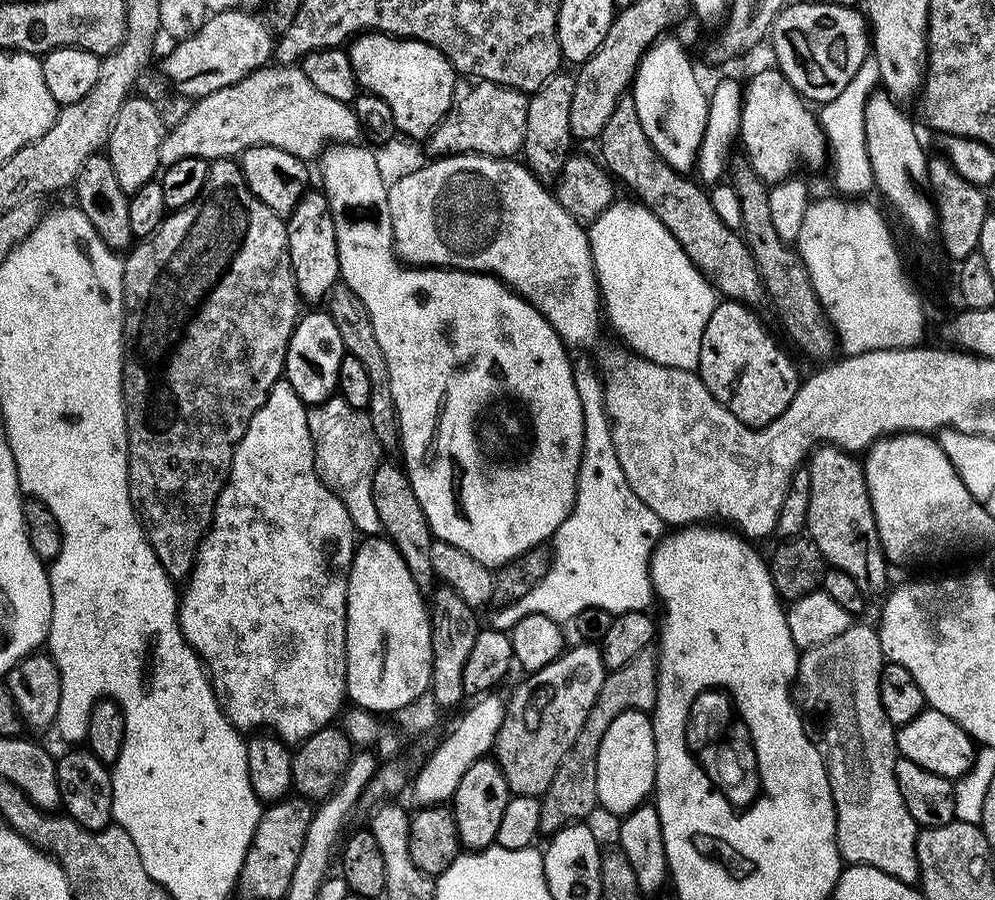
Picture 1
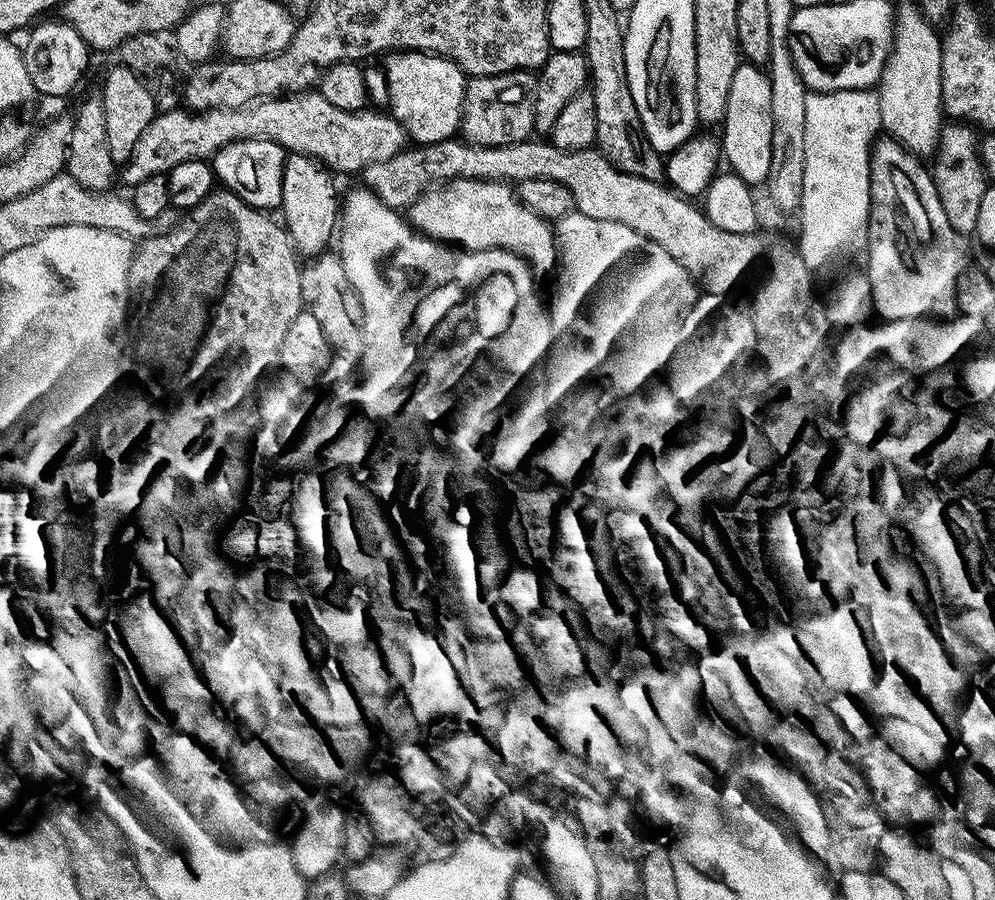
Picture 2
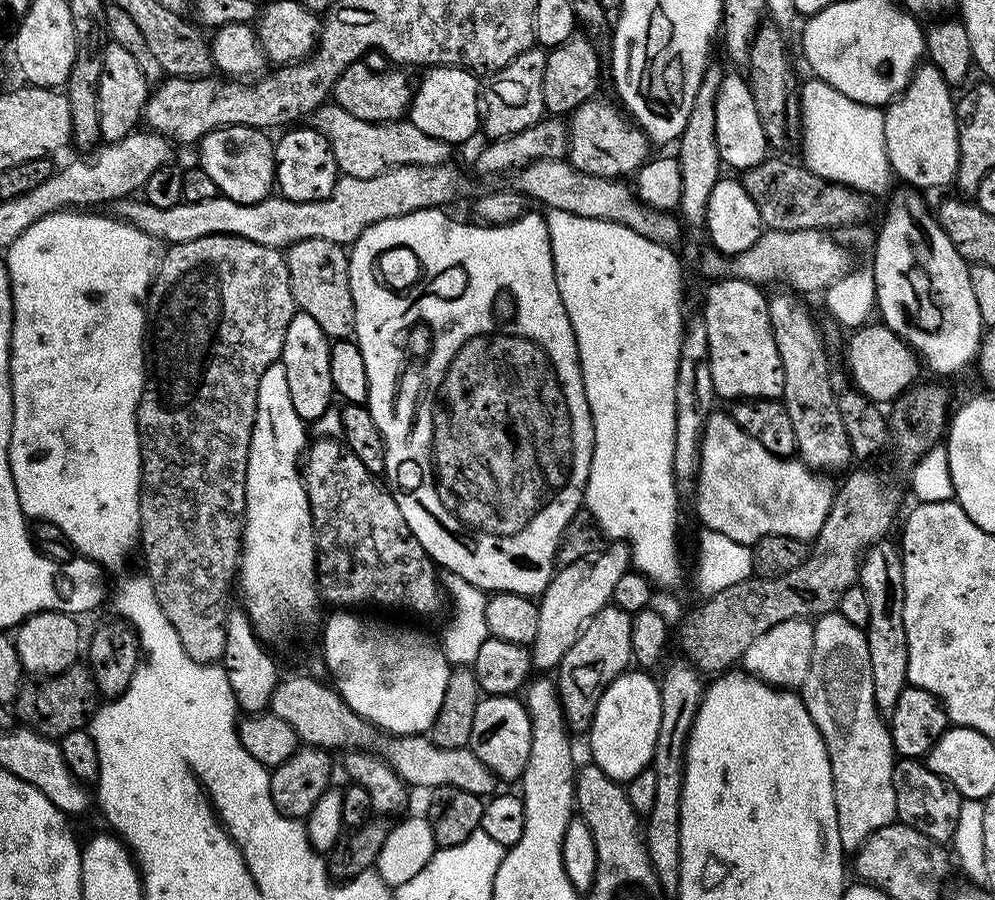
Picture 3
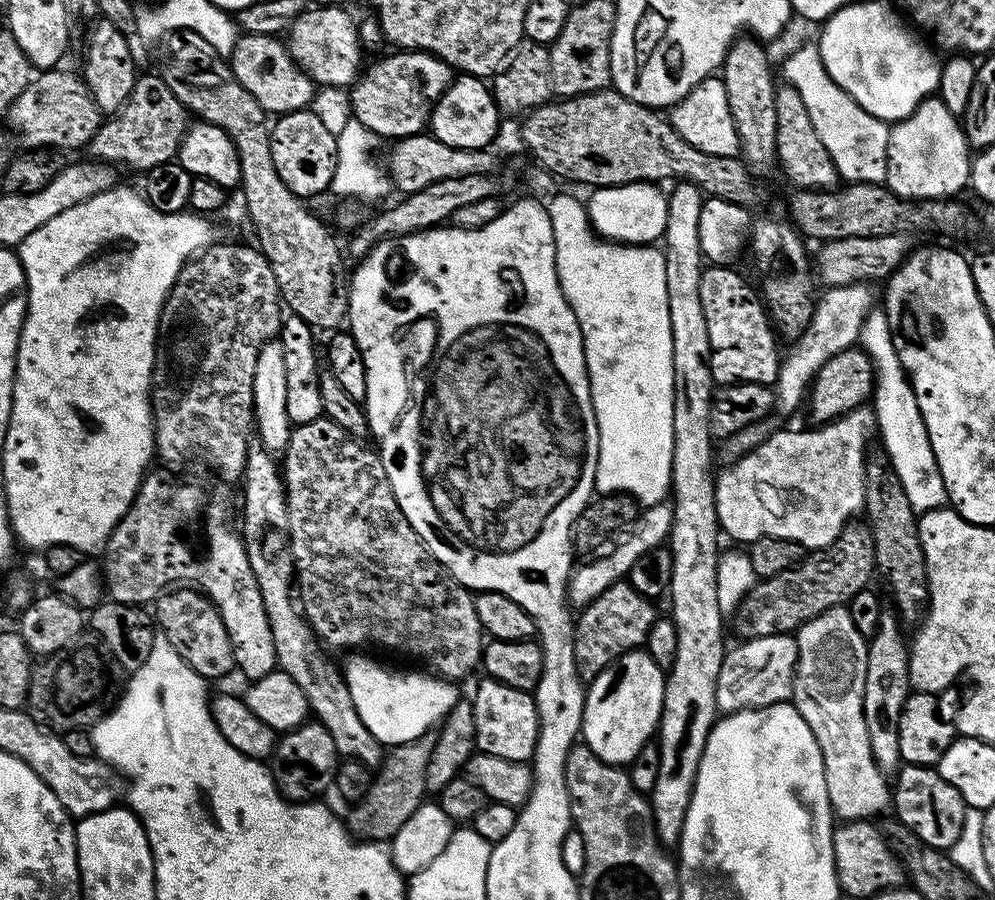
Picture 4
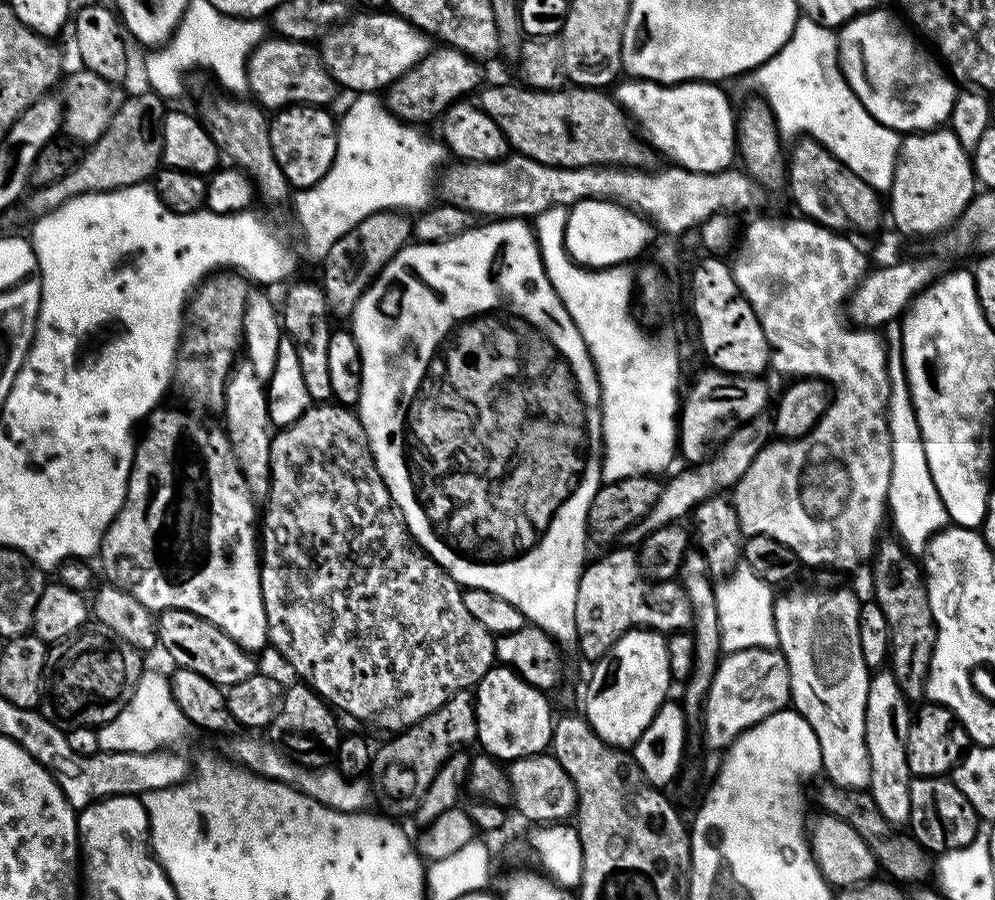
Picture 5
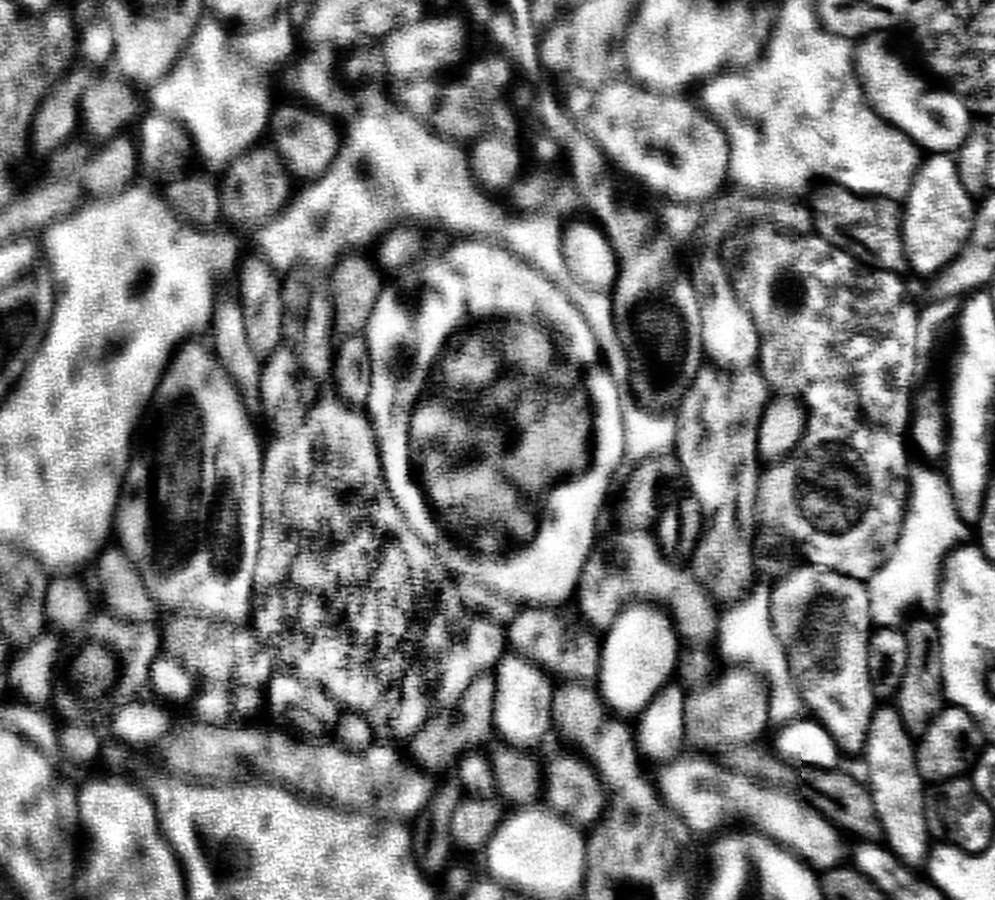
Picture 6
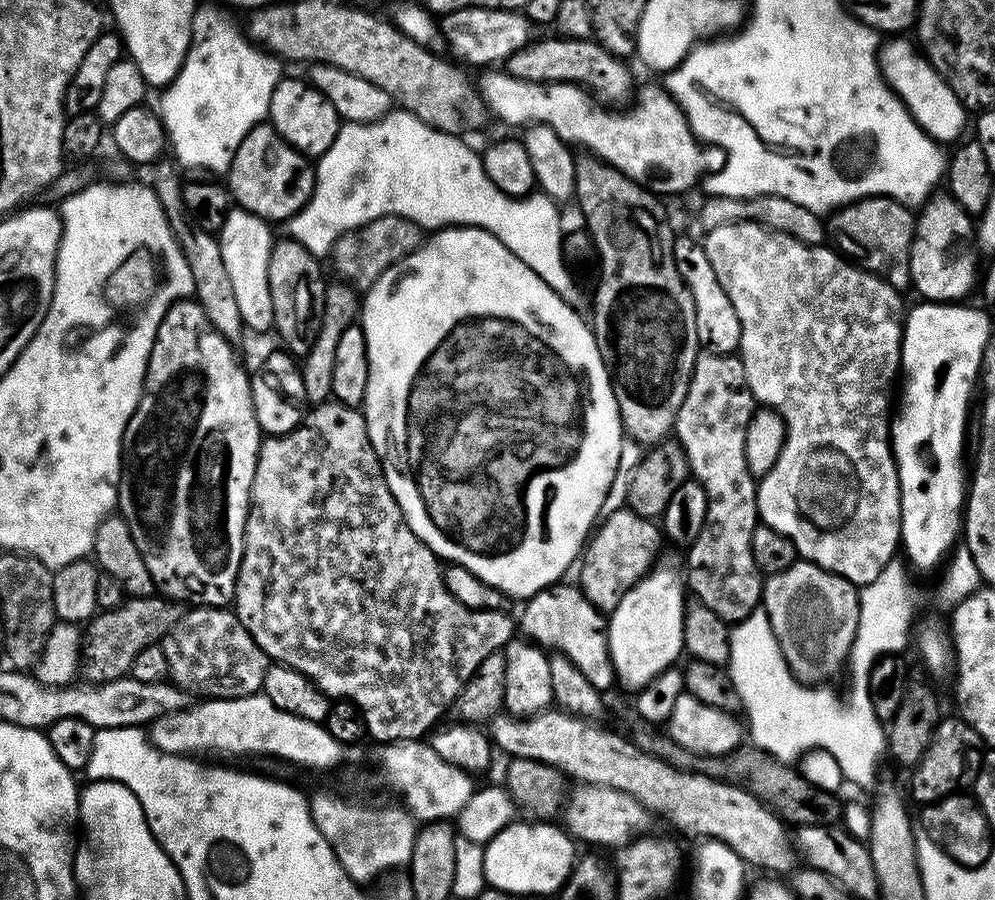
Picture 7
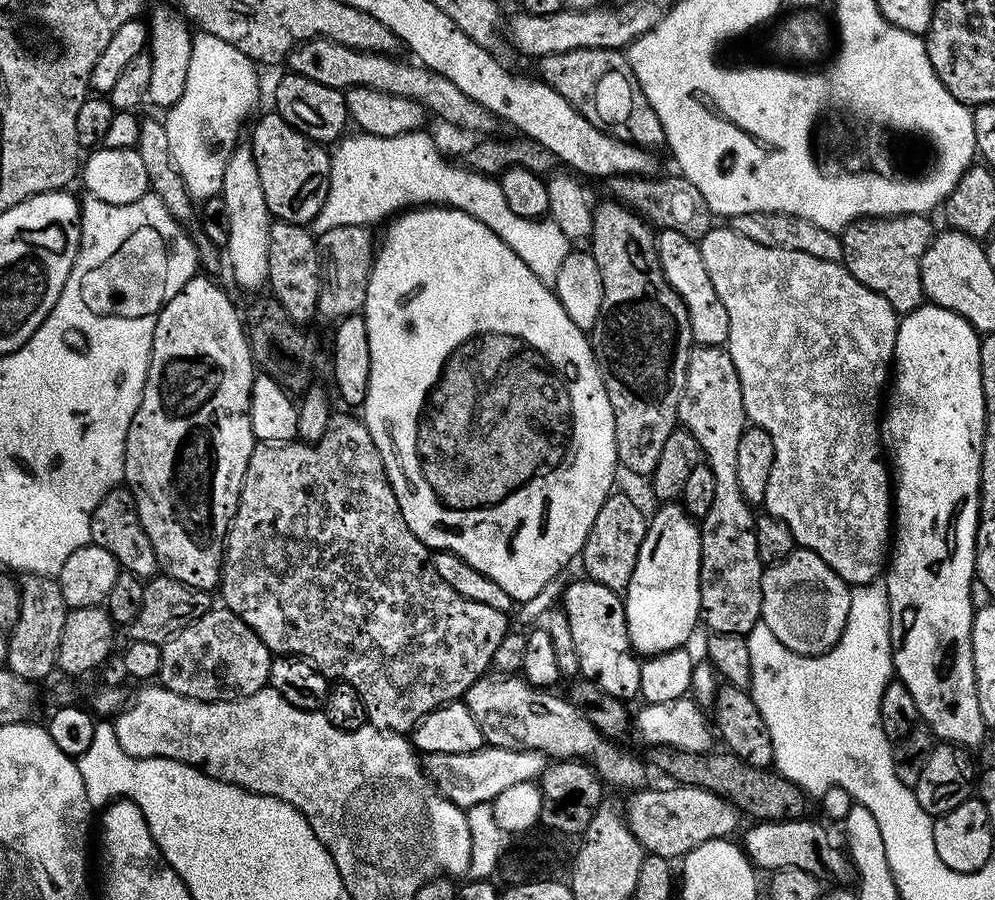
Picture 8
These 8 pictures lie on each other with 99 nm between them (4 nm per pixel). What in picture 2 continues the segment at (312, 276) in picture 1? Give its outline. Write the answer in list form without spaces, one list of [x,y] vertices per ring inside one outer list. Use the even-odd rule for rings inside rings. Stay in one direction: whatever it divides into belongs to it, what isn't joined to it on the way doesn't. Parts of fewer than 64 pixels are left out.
[[[291,153],[284,161],[282,178],[282,202],[279,211],[284,212],[283,227],[293,248],[304,258],[315,258],[329,251],[331,242],[338,232],[338,213],[342,204],[336,200],[336,184],[333,173],[313,156]]]

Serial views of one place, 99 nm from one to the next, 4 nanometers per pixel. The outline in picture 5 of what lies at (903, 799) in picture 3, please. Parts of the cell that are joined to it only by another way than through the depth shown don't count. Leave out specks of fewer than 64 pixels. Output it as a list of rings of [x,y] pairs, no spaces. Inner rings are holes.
[[[942,776],[913,779],[910,786],[910,810],[911,835],[915,836],[929,853],[943,854],[965,848],[970,846],[970,838],[975,838],[978,834],[976,810],[951,779]]]

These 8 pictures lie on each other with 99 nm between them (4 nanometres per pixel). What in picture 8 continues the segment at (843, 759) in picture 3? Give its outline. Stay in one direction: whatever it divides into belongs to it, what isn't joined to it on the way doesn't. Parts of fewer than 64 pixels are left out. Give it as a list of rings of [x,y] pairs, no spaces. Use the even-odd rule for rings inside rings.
[[[797,547],[796,551],[786,557],[782,562],[765,567],[762,578],[762,622],[774,630],[774,638],[782,642],[790,651],[800,656],[820,656],[828,652],[842,638],[842,630],[846,630],[846,622],[850,614],[850,598],[852,588],[846,581],[831,568],[818,554],[809,548]]]

